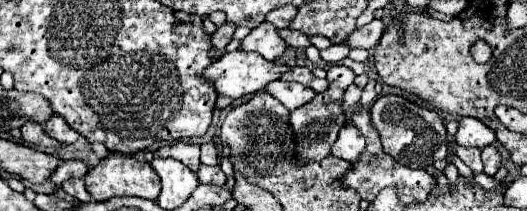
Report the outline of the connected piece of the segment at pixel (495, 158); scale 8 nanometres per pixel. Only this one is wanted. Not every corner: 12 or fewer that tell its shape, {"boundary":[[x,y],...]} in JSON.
{"boundary":[[495,145],[483,149],[487,175],[495,175],[503,157]]}

